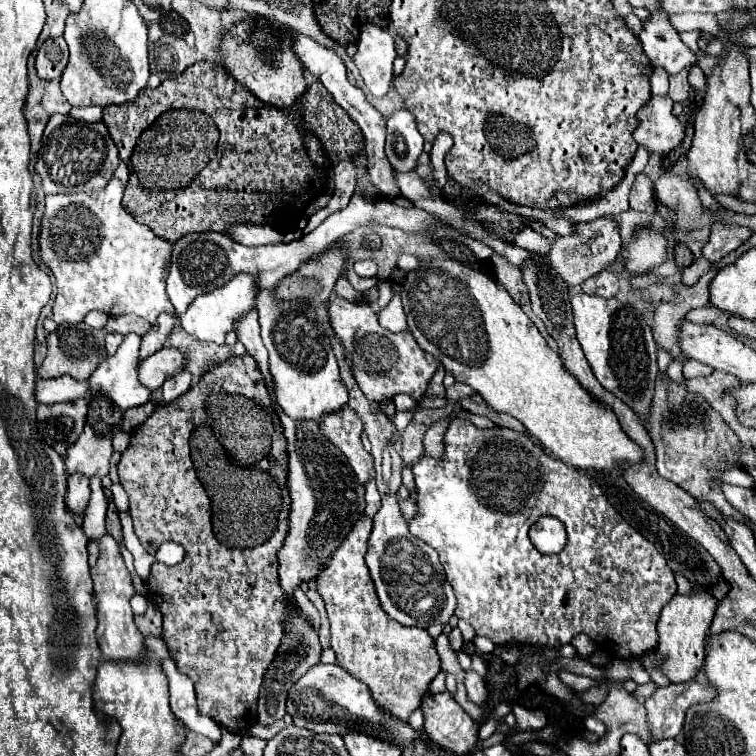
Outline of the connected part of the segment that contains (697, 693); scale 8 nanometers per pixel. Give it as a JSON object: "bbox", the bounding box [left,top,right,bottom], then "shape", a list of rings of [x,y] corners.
{"bbox":[644,680,714,740],"shape":[[[702,680],[658,688],[644,702],[648,712],[648,726],[652,730],[654,740],[674,738],[682,730],[686,710],[694,704],[708,702],[712,698],[714,698],[714,688]]]}

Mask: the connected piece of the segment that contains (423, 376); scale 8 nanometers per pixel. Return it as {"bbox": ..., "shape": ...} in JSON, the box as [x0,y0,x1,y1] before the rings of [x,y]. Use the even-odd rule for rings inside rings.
{"bbox":[328,282,438,408],"shape":[[[378,282],[378,292],[380,298],[376,302],[350,302],[346,298],[332,296],[328,304],[332,330],[344,346],[346,360],[352,364],[354,380],[358,382],[358,388],[368,398],[368,402],[380,408],[386,400],[392,400],[396,394],[408,394],[418,402],[424,396],[430,378],[438,370],[438,360],[422,352],[410,332],[392,334],[378,324],[378,312],[392,298],[390,284]]]}

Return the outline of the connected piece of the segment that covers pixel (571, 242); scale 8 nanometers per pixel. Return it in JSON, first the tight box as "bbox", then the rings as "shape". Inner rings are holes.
{"bbox":[546,218,622,288],"shape":[[[612,218],[578,222],[576,228],[578,228],[576,236],[560,236],[552,242],[552,252],[550,252],[548,264],[546,264],[546,266],[550,266],[550,274],[554,274],[554,278],[562,278],[568,284],[568,288],[580,286],[594,274],[612,266],[620,254],[620,248],[622,248],[618,226]]]}

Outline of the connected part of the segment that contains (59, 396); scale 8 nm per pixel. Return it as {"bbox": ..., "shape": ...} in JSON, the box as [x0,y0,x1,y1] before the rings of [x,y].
{"bbox":[36,376,90,404],"shape":[[[70,376],[36,380],[36,398],[42,404],[56,404],[56,402],[68,402],[74,398],[86,398],[88,390],[90,390],[88,382],[78,382]]]}

